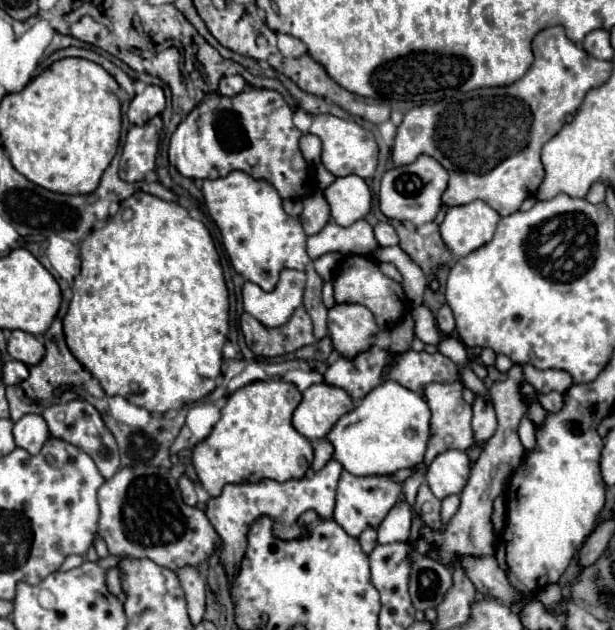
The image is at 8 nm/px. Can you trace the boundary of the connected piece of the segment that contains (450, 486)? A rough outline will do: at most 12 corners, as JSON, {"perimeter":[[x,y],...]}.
{"perimeter":[[444,451],[426,471],[430,491],[460,493],[470,475],[464,451]]}

